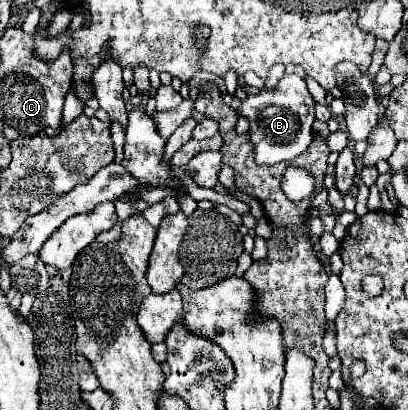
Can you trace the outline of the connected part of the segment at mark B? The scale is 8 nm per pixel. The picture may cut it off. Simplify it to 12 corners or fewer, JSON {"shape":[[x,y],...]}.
{"shape":[[298,75],[248,95],[256,165],[308,149],[314,99]]}

